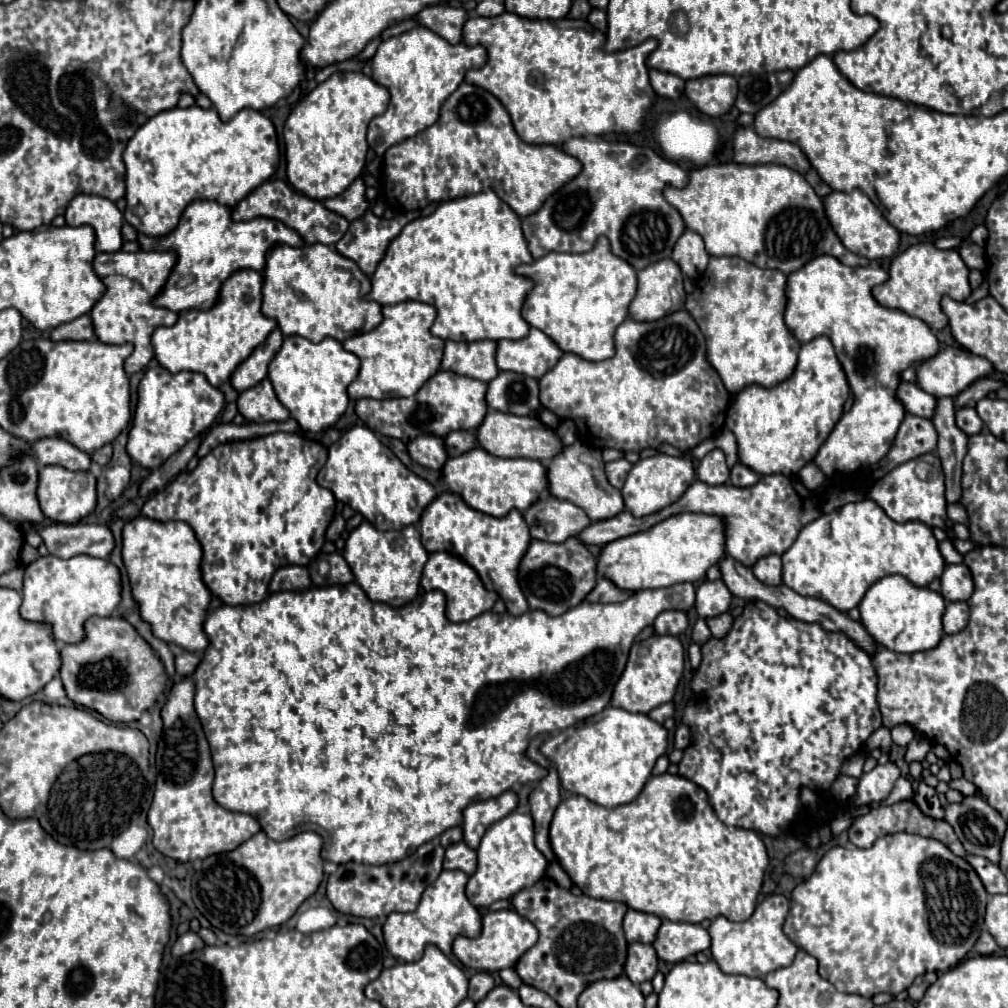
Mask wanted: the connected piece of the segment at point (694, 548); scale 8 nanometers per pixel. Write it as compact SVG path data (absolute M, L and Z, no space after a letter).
M678 513L672 515L648 531L640 531L638 535L628 535L626 539L616 539L614 543L606 543L598 553L598 575L606 575L606 579L614 579L622 591L640 591L650 587L670 587L674 583L684 581L700 581L706 575L706 569L716 565L724 557L724 525L716 515L698 515L698 513Z

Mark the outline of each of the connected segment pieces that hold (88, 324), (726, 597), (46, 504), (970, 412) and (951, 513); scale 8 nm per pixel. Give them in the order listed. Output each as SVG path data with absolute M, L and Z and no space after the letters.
M82 315L74 321L68 321L68 323L62 323L58 325L56 329L50 331L48 335L50 339L54 341L84 341L84 339L96 339L94 337L94 329L92 329L92 321L88 315Z
M722 579L704 581L696 589L696 611L702 619L726 613L730 607L730 601L732 601L732 593L728 591Z
M46 465L38 473L36 495L48 519L56 523L76 523L96 507L96 477L90 471L68 471L58 465Z
M962 407L962 409L956 411L956 425L968 437L972 437L972 435L976 435L976 433L982 431L982 421L980 421L978 413L974 409L970 409L970 407Z
M950 503L950 505L948 505L948 517L950 517L952 521L956 521L956 523L964 523L964 525L968 525L966 511L964 511L964 507L962 507L960 503Z

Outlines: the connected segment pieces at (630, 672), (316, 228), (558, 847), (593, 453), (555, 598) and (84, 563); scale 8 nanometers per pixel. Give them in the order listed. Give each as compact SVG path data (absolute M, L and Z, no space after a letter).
M656 635L642 643L634 643L628 655L626 669L614 685L610 705L626 709L630 713L650 713L654 707L668 703L674 697L678 681L684 673L684 647L678 637Z
M280 179L262 183L260 187L256 187L246 199L242 199L232 209L232 219L234 221L250 221L250 219L256 219L256 217L268 217L268 219L282 221L286 227L294 229L306 245L312 245L312 243L334 245L348 231L348 221L342 215L326 209L322 201L314 201L314 199L304 197L302 193L294 191L288 183L284 183Z
M670 773L650 777L632 803L614 809L604 809L582 795L564 799L550 823L550 845L562 869L584 895L620 901L636 911L658 915L660 919L688 923L700 923L718 915L730 921L746 921L754 913L768 865L766 847L758 833L728 829L714 815L704 789Z
M580 441L564 447L558 455L550 459L546 467L546 479L548 479L548 491L556 499L564 499L582 507L592 521L608 519L624 511L624 501L620 491L614 489L604 475L604 461L600 449L594 449L590 445L584 447Z
M576 537L564 543L530 541L526 555L518 565L518 585L532 611L544 611L550 617L558 617L568 609L582 603L582 599L592 591L596 583L596 557L578 543Z
M54 555L40 557L24 571L20 615L26 621L42 623L52 629L58 643L80 643L84 639L84 621L92 615L110 617L120 603L120 571L108 559L74 555L60 559Z

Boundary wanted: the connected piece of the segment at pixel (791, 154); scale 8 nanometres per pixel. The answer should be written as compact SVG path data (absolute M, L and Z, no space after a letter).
M738 127L734 133L734 161L756 165L756 163L776 163L782 167L788 167L792 171L798 171L804 175L810 169L810 163L806 159L804 165L804 153L798 145L790 141L760 137L752 127Z

